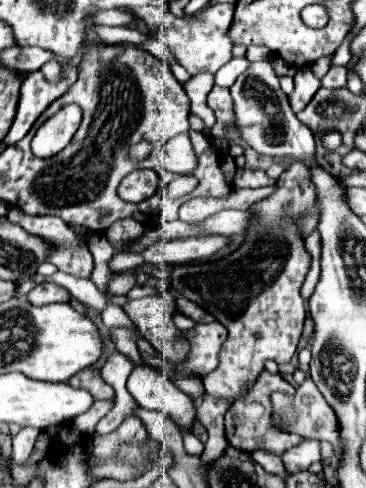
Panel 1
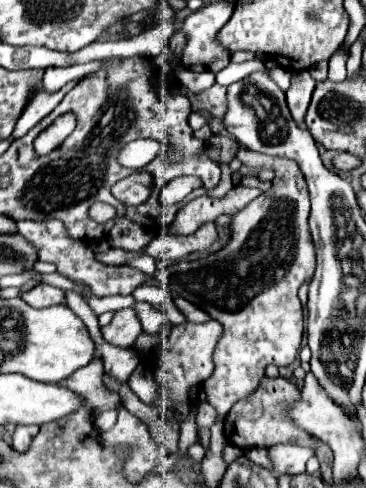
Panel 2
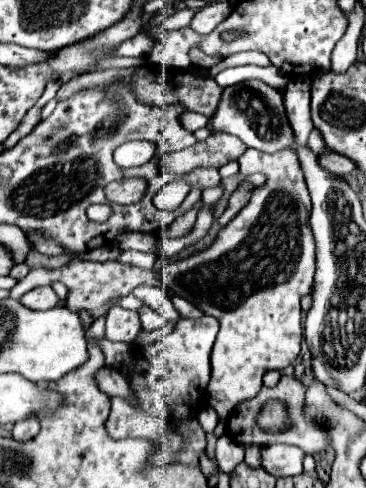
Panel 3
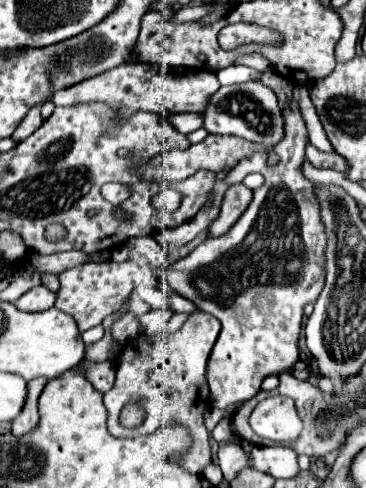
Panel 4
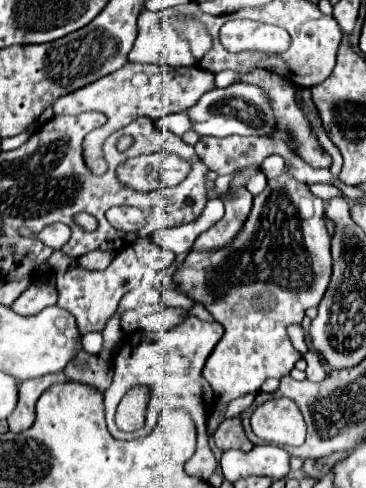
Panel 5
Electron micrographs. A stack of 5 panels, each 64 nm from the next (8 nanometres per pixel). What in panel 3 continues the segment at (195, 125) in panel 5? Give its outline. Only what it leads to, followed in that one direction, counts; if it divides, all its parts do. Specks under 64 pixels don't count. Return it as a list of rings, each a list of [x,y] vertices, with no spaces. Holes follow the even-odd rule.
[[[248,80],[244,84],[224,88],[220,98],[220,108],[216,108],[216,116],[210,118],[210,124],[214,130],[234,134],[250,148],[262,152],[272,154],[282,148],[294,146],[294,134],[284,112],[284,100],[280,96],[280,90],[260,80]]]

